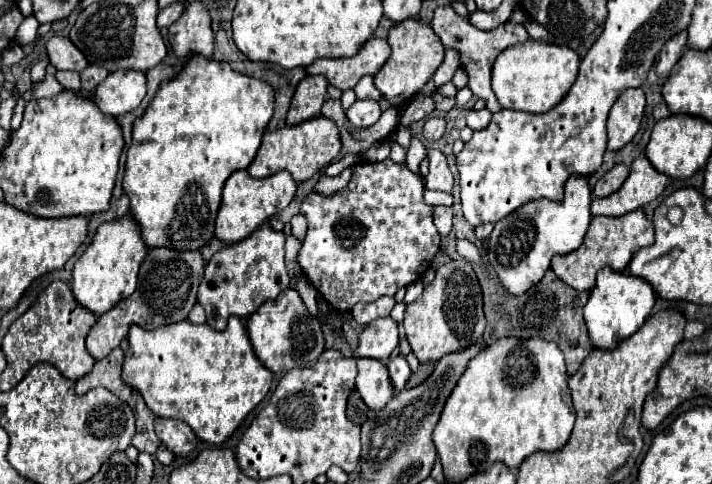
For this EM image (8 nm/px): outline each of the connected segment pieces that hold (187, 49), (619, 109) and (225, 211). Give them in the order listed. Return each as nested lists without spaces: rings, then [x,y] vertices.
[[[191,1],[181,19],[169,27],[169,43],[173,51],[185,59],[191,53],[199,53],[203,57],[213,55],[215,33],[211,29],[211,15],[203,1]]]
[[[625,89],[615,105],[609,111],[609,121],[607,121],[607,133],[609,133],[609,143],[607,149],[617,151],[625,147],[639,131],[641,119],[643,119],[643,109],[645,109],[645,93],[643,89]]]
[[[235,171],[223,187],[223,199],[219,215],[215,219],[215,237],[219,237],[223,243],[239,243],[247,239],[261,223],[265,223],[269,217],[277,215],[291,203],[291,199],[295,197],[295,189],[297,183],[289,175],[289,171],[279,171],[265,179],[253,179],[247,171]]]

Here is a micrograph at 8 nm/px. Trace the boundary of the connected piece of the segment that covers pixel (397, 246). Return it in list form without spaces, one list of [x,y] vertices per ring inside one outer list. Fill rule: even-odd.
[[[385,159],[381,163],[359,163],[355,165],[353,169],[353,177],[349,181],[349,185],[333,195],[321,195],[321,193],[309,193],[307,199],[303,201],[301,205],[301,213],[307,217],[307,235],[305,235],[305,241],[303,241],[303,247],[299,249],[299,265],[303,269],[303,273],[307,275],[307,279],[315,285],[315,289],[331,303],[331,307],[339,309],[339,311],[349,311],[355,303],[369,303],[369,301],[375,301],[383,295],[395,295],[399,287],[407,287],[409,283],[421,279],[423,271],[431,265],[435,253],[439,251],[439,241],[441,241],[441,235],[437,231],[437,227],[433,225],[433,217],[431,217],[431,205],[425,205],[423,203],[423,177],[413,173],[405,163],[393,163],[391,159]]]

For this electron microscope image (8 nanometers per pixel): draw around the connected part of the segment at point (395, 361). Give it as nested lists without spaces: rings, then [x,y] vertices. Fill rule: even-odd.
[[[393,353],[387,361],[387,367],[389,367],[389,375],[391,375],[391,383],[397,391],[401,391],[405,387],[405,381],[409,379],[411,375],[411,369],[409,369],[409,363],[407,359],[401,355],[401,353]]]

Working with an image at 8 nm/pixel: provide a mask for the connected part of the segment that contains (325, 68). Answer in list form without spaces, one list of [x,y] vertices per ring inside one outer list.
[[[371,37],[357,55],[345,59],[317,59],[307,67],[309,75],[325,75],[333,87],[341,91],[353,89],[363,75],[375,75],[383,63],[389,59],[387,39]]]

